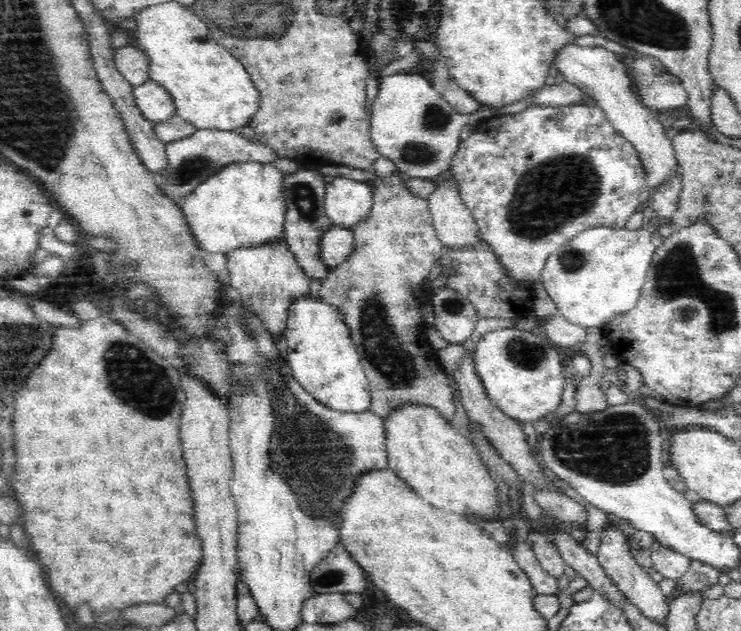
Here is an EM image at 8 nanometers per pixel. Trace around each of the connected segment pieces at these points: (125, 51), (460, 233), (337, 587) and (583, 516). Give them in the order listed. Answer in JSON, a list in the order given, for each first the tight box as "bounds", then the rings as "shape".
[{"bounds":[114,43,149,87],"shape":[[[117,43],[114,62],[118,72],[121,72],[133,87],[149,80],[149,58],[144,50]]]},{"bounds":[427,174,481,250],"shape":[[[452,174],[449,175],[448,180],[442,180],[440,184],[435,186],[435,190],[427,201],[432,213],[432,222],[436,227],[436,236],[440,239],[441,246],[444,246],[445,250],[466,250],[466,248],[478,246],[481,239],[479,226],[476,224],[472,213],[468,211],[464,201],[460,198],[459,187]]]},{"bounds":[311,542,366,594],"shape":[[[339,542],[311,572],[316,594],[360,594],[366,588],[365,570]]]},{"bounds":[533,488,588,531],"shape":[[[547,488],[535,490],[533,497],[536,503],[543,508],[546,515],[560,522],[568,522],[572,531],[585,528],[588,524],[588,513],[578,502],[560,491],[552,492]]]}]

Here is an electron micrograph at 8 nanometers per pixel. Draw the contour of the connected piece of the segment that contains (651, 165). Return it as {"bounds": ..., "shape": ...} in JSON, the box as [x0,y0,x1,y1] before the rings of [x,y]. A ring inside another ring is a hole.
{"bounds":[553,44,679,198],"shape":[[[564,44],[558,48],[553,62],[565,80],[576,85],[586,97],[591,97],[597,107],[603,109],[607,119],[611,121],[619,133],[639,151],[640,160],[647,172],[647,186],[644,188],[644,198],[654,195],[658,186],[679,168],[671,134],[666,133],[662,122],[656,119],[656,113],[641,103],[640,97],[635,92],[632,78],[617,54],[606,48],[588,48]]]}

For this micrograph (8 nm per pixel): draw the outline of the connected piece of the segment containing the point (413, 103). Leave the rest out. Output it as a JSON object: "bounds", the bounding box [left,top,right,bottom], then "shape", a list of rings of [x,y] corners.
{"bounds":[370,71,472,178],"shape":[[[418,71],[396,73],[379,79],[379,89],[371,106],[370,132],[380,156],[394,162],[411,178],[438,178],[450,172],[451,160],[461,143],[460,133],[472,122],[470,114],[460,114]]]}

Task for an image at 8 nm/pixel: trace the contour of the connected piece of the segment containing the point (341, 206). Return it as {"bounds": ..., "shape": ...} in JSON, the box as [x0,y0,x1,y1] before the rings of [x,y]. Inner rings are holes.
{"bounds":[325,178,374,230],"shape":[[[334,178],[327,183],[325,211],[336,226],[354,230],[371,214],[374,192],[370,183]]]}

